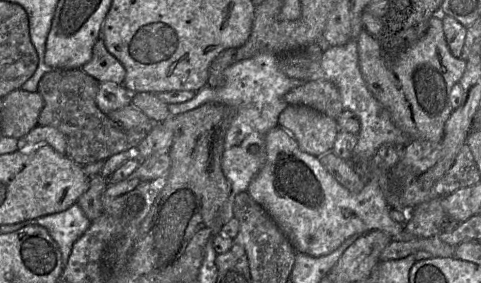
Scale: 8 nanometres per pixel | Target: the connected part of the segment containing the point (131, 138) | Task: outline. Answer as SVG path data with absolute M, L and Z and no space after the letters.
M82 68L53 69L41 78L37 89L44 99L38 125L52 126L62 132L67 142L66 155L82 166L105 161L123 151L136 151L151 128L140 126L133 130L124 130L115 124L97 105L99 84Z

